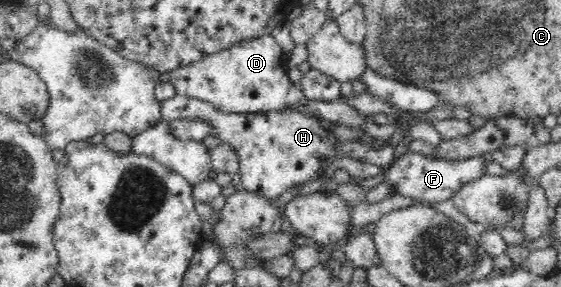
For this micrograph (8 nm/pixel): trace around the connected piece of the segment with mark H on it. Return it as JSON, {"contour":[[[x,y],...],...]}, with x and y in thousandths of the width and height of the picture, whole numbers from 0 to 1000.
{"contour":[[[314,328],[298,348],[289,348],[287,411],[296,429],[308,429],[312,418],[344,418],[364,425],[376,436],[376,470],[385,474],[394,498],[412,505],[426,540],[426,603],[430,606],[430,634],[435,662],[442,662],[474,683],[481,693],[492,693],[492,679],[506,672],[520,638],[531,631],[549,631],[560,596],[567,589],[567,561],[574,540],[588,533],[588,505],[595,491],[595,470],[586,453],[578,456],[570,418],[554,408],[544,387],[535,387],[533,376],[503,376],[492,387],[463,387],[456,394],[403,394],[392,390],[374,355],[360,352],[353,341],[328,338]]]}

